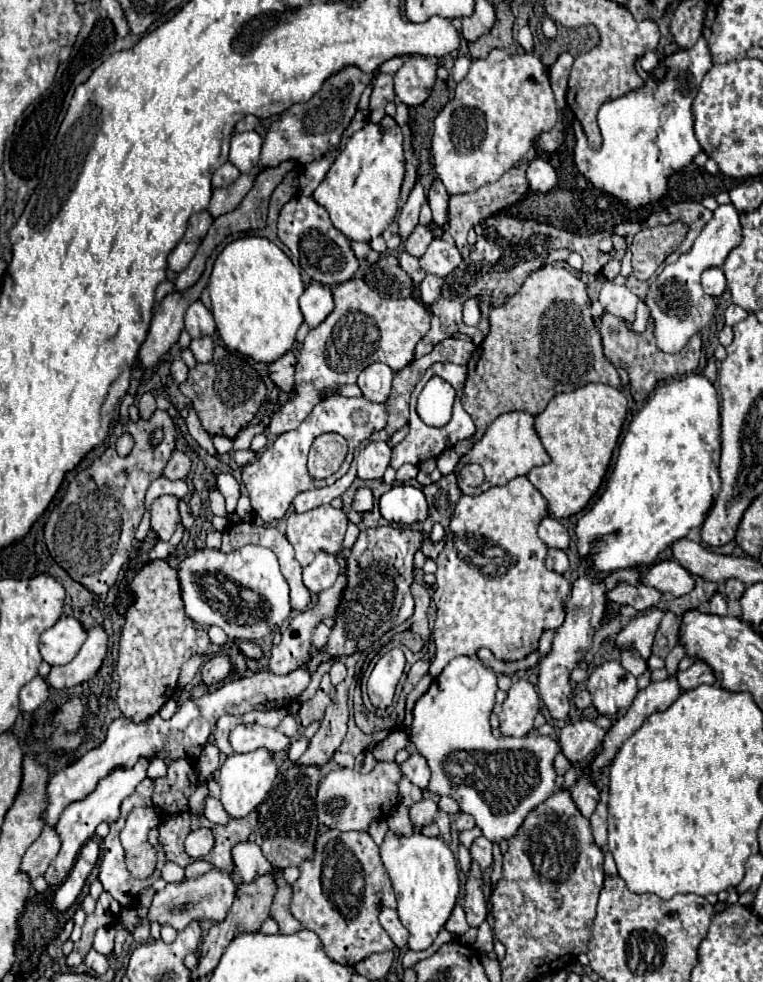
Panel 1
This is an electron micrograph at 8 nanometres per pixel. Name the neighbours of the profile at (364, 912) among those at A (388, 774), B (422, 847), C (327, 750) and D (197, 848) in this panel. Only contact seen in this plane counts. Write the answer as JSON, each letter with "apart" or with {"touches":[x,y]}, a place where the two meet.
{"A":{"touches":[347,830]},"B":{"touches":[388,877]},"C":"apart","D":"apart"}

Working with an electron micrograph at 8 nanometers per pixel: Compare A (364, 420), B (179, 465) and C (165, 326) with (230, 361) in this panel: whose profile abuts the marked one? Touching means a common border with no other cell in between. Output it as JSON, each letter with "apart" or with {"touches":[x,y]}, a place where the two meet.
{"A":"apart","B":"apart","C":"apart"}

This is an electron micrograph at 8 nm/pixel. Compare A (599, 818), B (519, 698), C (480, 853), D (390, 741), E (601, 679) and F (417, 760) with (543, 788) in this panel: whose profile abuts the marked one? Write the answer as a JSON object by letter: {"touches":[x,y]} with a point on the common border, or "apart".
{"A":"apart","B":{"touches":[516,736]},"C":{"touches":[487,839]},"D":{"touches":[409,738]},"E":"apart","F":{"touches":[427,764]}}

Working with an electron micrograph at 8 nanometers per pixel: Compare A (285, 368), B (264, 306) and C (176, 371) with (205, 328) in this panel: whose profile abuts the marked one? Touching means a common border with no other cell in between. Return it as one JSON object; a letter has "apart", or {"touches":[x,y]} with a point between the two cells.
{"A":"apart","B":{"touches":[214,319]},"C":"apart"}

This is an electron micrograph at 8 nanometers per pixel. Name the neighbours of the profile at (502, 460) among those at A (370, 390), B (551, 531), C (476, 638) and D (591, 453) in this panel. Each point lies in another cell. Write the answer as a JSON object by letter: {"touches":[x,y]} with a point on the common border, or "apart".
{"A":"apart","B":"apart","C":{"touches":[507,483]},"D":{"touches":[542,445]}}

